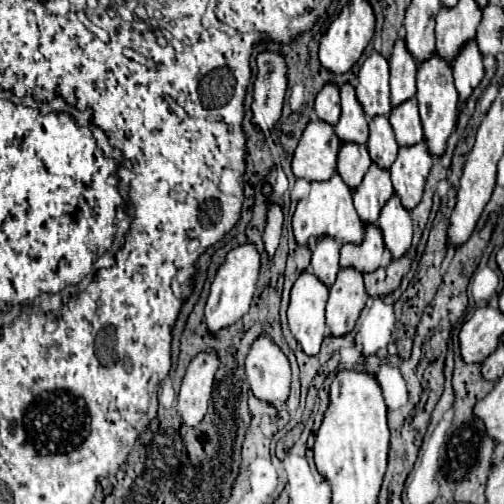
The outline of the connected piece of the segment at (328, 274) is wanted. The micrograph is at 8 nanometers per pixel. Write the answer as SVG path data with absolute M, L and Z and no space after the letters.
M317 239L313 245L311 269L327 287L333 285L339 271L339 247L335 239Z

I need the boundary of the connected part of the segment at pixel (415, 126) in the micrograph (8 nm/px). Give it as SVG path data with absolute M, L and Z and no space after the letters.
M415 97L407 99L407 103L401 103L399 107L393 107L389 113L389 121L399 145L415 145L423 139L423 125L419 123Z

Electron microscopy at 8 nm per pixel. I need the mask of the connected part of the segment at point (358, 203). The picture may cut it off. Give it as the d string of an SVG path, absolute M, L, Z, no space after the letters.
M371 163L367 169L367 175L363 177L363 183L355 187L353 199L355 209L363 221L377 223L379 211L385 205L385 201L393 195L393 183L389 177L389 171L385 167L379 167L377 163Z

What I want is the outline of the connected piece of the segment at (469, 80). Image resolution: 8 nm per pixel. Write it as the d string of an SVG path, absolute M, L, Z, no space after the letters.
M471 39L471 43L467 43L467 47L463 47L463 51L459 51L459 55L455 57L453 77L455 77L459 101L463 105L465 99L483 79L483 53L479 51L475 39Z

